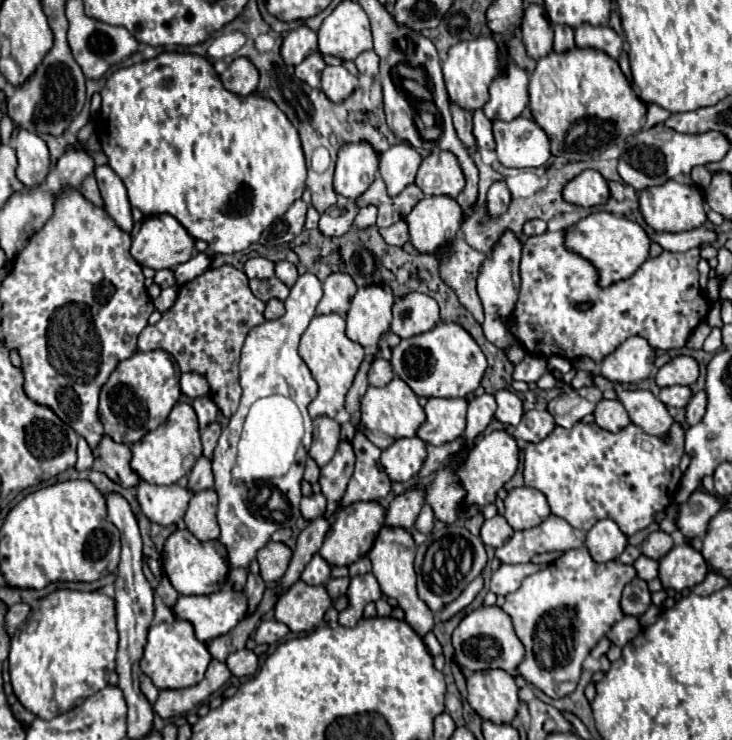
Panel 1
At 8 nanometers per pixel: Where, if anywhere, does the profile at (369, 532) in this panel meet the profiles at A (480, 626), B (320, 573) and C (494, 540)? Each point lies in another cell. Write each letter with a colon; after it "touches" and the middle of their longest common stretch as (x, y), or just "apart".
A: apart
B: touches (323, 559)
C: apart

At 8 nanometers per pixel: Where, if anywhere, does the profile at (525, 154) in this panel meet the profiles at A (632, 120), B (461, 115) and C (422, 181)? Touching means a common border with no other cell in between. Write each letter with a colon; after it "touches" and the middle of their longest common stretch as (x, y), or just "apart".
A: touches (545, 134)
B: apart
C: apart

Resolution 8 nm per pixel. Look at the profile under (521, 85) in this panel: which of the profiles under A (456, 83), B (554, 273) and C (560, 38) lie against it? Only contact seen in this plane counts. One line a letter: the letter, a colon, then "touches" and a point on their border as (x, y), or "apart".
A: touches (488, 89)
B: apart
C: apart

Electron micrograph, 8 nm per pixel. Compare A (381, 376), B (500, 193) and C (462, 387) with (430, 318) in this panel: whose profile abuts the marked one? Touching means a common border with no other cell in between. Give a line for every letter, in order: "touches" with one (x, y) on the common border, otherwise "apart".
A: apart
B: apart
C: touches (422, 332)

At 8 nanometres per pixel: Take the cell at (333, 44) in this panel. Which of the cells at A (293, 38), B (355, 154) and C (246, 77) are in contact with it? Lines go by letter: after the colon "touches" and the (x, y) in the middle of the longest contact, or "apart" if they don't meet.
A: touches (317, 42)
B: apart
C: apart

